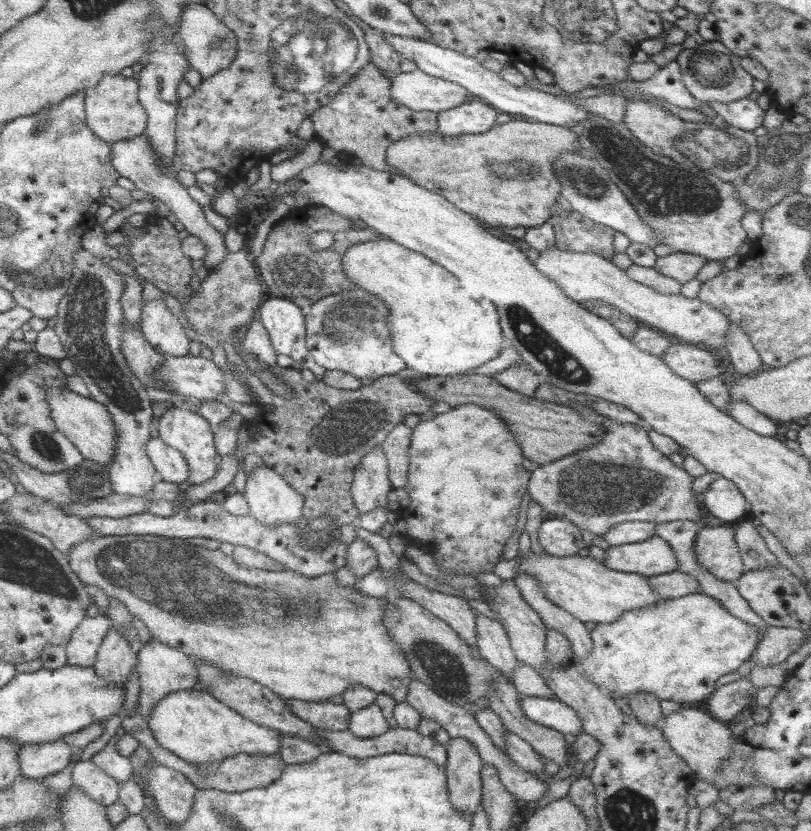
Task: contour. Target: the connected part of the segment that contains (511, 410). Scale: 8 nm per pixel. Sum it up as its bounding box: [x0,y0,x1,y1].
[411,372,605,465]

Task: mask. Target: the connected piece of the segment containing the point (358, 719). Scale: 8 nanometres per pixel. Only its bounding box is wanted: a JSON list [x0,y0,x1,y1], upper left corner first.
[348,702,389,738]

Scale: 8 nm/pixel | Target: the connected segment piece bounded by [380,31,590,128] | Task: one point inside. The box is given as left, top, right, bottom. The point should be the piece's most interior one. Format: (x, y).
(487, 85)

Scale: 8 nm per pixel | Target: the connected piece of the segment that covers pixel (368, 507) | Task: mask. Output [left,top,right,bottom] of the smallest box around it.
[350,446,393,514]

